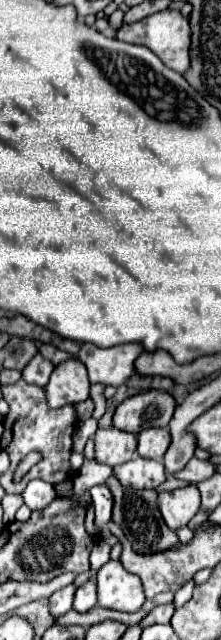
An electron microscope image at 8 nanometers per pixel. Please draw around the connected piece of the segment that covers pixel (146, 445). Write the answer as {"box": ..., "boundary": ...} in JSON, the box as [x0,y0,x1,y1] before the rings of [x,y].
{"box":[138,428,170,460],"boundary":[[[150,428],[138,434],[138,454],[142,458],[162,460],[170,446],[170,432],[168,428]]]}

